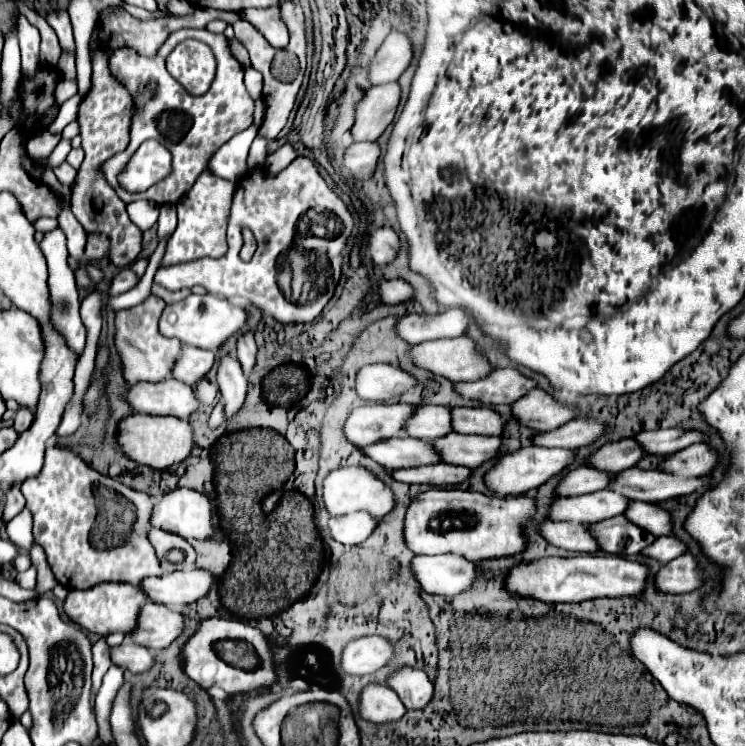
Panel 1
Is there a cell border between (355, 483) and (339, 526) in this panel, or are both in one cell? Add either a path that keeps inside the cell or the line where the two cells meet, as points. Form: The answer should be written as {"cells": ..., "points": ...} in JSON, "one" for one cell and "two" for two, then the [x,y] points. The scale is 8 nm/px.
{"cells":"two","points":[[332,518],[340,515],[355,513],[356,511],[361,510],[368,510],[370,513],[372,513],[372,515],[383,517]]}

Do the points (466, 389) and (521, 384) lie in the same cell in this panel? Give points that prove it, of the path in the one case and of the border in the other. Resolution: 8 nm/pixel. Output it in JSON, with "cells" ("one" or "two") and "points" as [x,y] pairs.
{"cells":"one","points":[[494,388]]}

